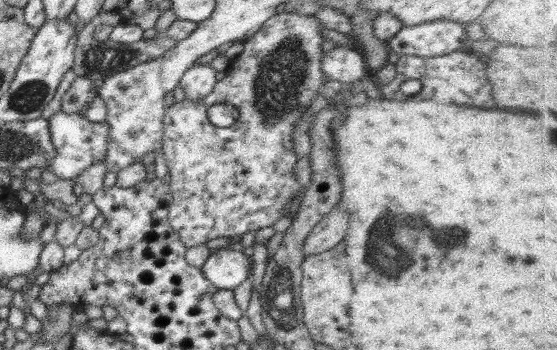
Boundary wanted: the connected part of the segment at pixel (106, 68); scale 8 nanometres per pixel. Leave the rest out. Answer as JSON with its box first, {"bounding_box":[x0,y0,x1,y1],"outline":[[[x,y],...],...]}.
{"bounding_box":[71,20,176,84],"outline":[[[92,20],[79,32],[78,42],[74,51],[74,62],[71,68],[77,76],[85,76],[89,78],[92,83],[100,84],[109,76],[114,76],[117,72],[123,72],[127,68],[132,68],[137,64],[142,64],[150,60],[156,60],[168,50],[175,47],[176,42],[164,34],[156,35],[150,40],[140,40],[133,44],[119,44],[113,42],[111,39],[106,41],[98,41],[94,39],[94,27],[97,20]]]}

